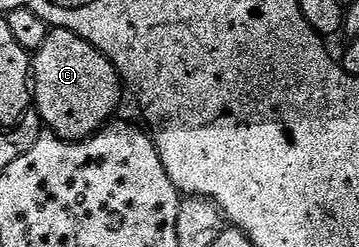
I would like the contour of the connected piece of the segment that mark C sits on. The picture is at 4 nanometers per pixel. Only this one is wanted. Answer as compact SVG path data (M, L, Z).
M63 28L47 31L44 38L44 46L40 46L38 52L32 56L32 104L38 110L38 117L42 119L43 125L53 135L62 140L86 140L107 124L111 123L114 111L118 103L124 97L124 85L118 78L118 72L104 58L102 52L96 51L84 38L72 34Z

